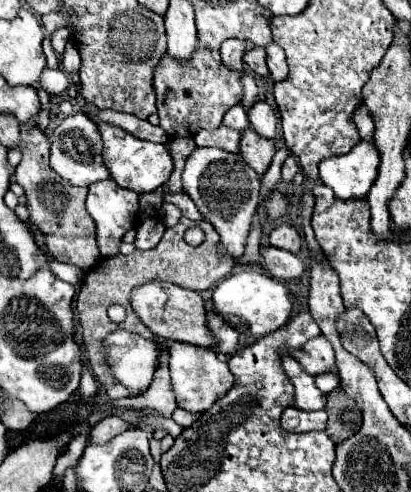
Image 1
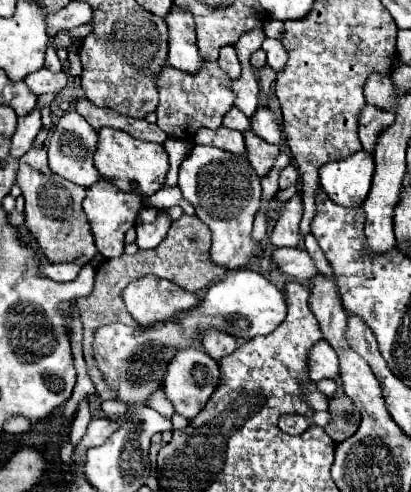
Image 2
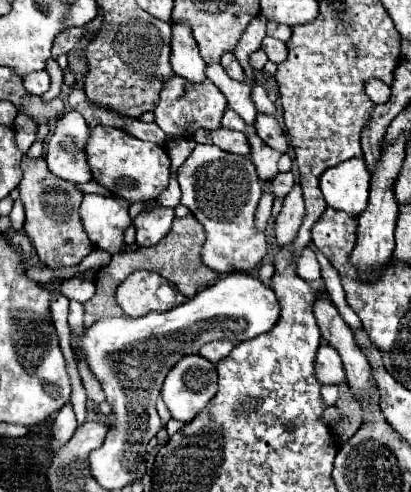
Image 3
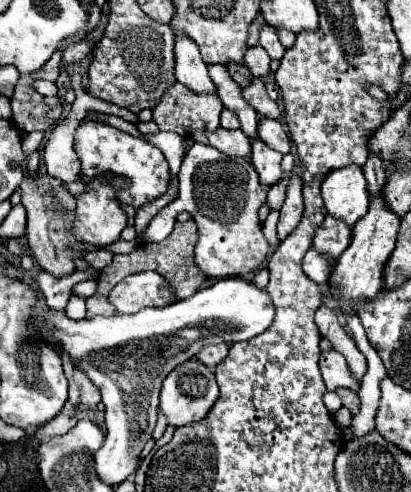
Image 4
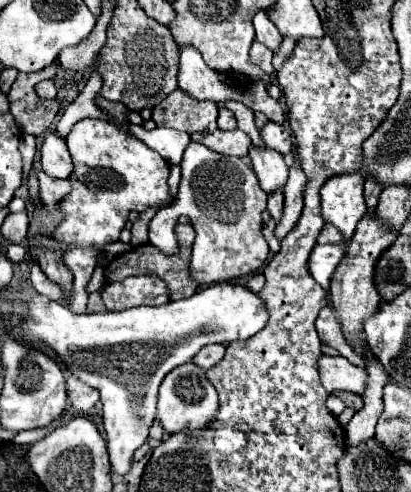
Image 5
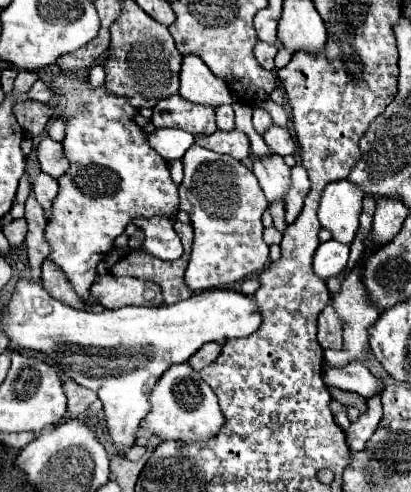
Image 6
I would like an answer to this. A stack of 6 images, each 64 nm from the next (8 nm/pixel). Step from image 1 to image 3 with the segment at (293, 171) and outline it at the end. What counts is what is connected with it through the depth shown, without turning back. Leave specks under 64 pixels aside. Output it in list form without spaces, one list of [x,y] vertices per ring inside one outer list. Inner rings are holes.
[[[292,172],[278,174],[278,176],[272,180],[274,200],[282,200],[282,198],[292,190],[292,184],[294,184],[294,174],[292,174]]]

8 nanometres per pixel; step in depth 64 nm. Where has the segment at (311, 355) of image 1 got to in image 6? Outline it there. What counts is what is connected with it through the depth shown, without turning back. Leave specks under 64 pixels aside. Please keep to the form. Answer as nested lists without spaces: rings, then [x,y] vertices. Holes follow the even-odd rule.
[[[362,362],[348,364],[348,368],[328,368],[324,364],[324,384],[326,386],[336,386],[348,392],[356,392],[364,398],[372,398],[382,392],[384,384],[380,378],[376,378]]]

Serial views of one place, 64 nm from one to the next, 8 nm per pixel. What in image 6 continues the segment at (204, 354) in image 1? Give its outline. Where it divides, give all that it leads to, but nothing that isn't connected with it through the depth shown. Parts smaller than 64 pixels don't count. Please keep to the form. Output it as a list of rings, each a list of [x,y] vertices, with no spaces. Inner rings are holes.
[[[188,364],[170,366],[152,388],[148,402],[150,402],[150,412],[144,418],[140,430],[148,436],[152,434],[158,436],[162,442],[168,442],[168,440],[184,442],[184,444],[208,442],[218,436],[226,420],[212,388]]]

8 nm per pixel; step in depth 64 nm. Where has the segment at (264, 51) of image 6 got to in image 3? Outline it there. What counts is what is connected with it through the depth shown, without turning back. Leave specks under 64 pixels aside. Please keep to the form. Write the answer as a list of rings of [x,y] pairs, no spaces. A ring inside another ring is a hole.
[[[256,50],[256,52],[250,54],[250,66],[254,68],[254,72],[262,72],[266,62],[268,62],[268,56],[266,56],[264,50]]]

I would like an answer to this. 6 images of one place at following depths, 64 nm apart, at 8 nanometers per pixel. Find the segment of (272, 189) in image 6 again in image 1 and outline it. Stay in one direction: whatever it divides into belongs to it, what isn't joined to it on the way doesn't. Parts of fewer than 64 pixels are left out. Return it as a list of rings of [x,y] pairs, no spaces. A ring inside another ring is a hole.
[[[244,130],[242,140],[240,140],[240,152],[242,152],[244,160],[262,176],[268,170],[276,148],[274,148],[272,140],[264,140],[256,132]]]

